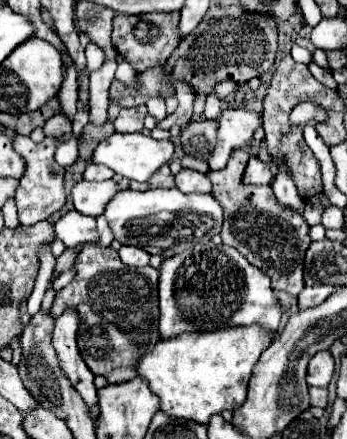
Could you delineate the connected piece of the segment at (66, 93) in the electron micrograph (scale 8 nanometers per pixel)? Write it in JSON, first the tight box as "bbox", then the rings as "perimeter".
{"bbox":[59,57,77,121],"perimeter":[[[69,57],[67,59],[67,65],[69,65],[69,71],[67,71],[67,77],[65,77],[65,83],[61,87],[61,93],[59,93],[59,103],[61,103],[61,109],[65,111],[65,115],[69,117],[69,121],[75,119],[75,113],[77,113],[77,73],[75,73],[75,67],[73,67],[73,61]]]}

